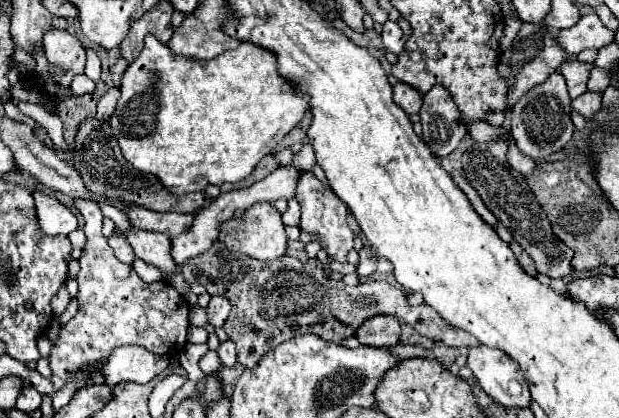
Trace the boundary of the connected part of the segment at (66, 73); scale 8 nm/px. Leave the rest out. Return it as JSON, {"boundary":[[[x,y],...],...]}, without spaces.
{"boundary":[[[50,29],[42,41],[44,53],[48,57],[48,71],[56,85],[68,89],[70,81],[84,73],[86,51],[76,35],[68,31]]]}

